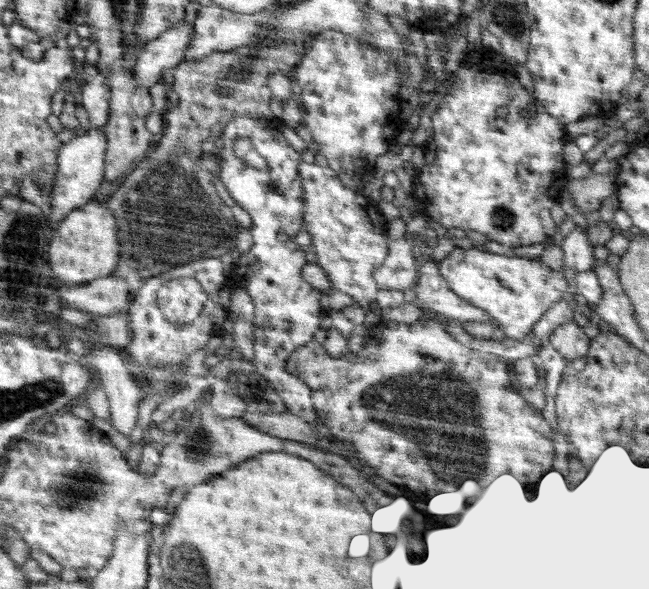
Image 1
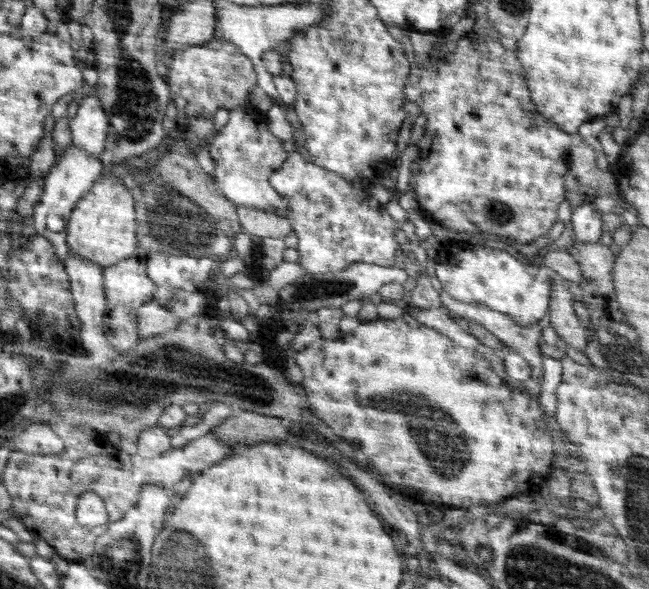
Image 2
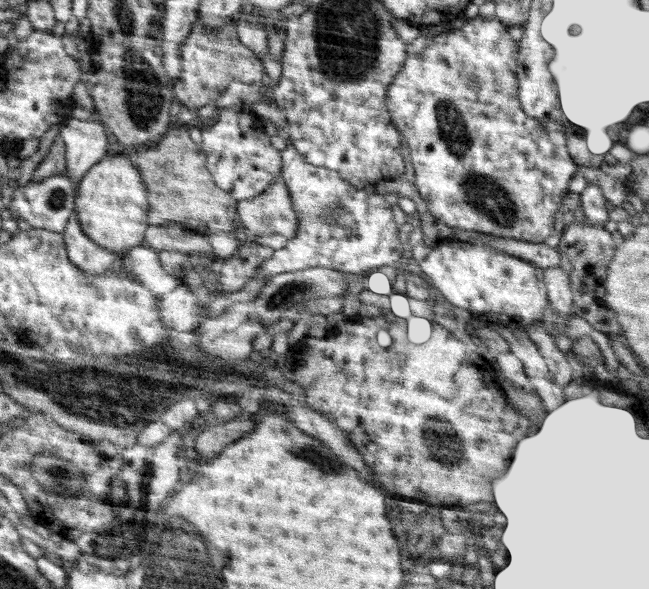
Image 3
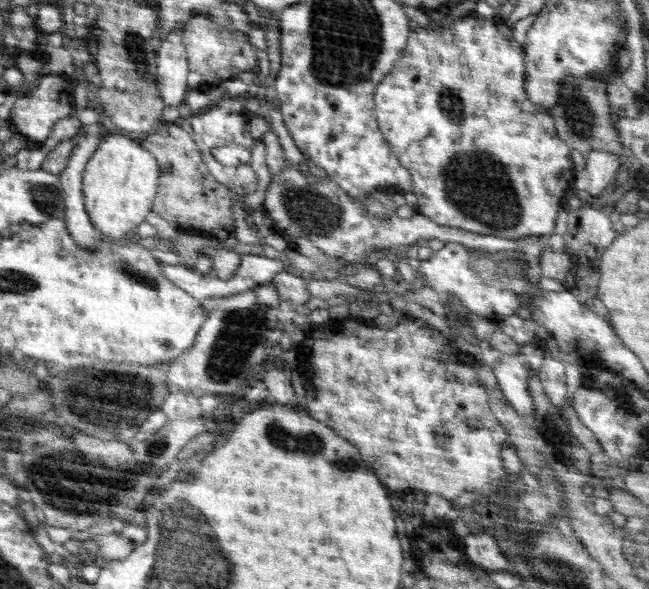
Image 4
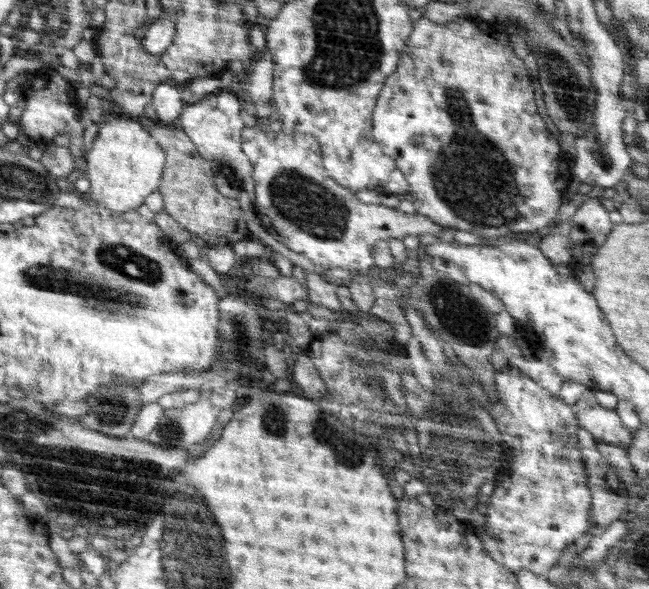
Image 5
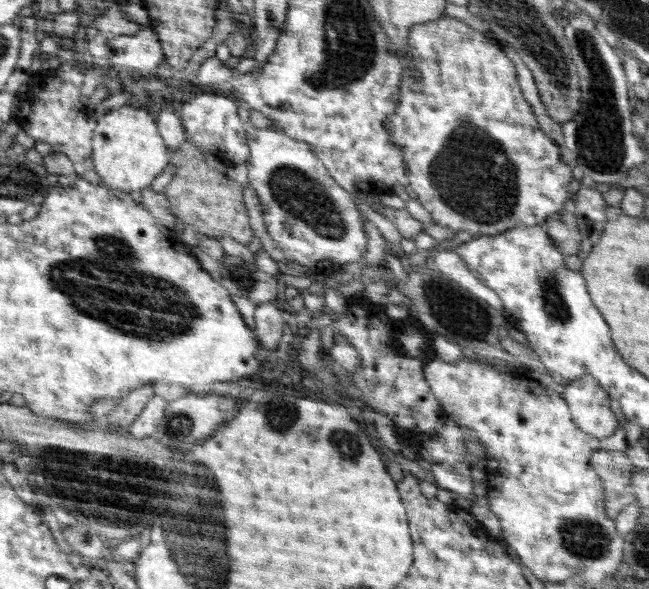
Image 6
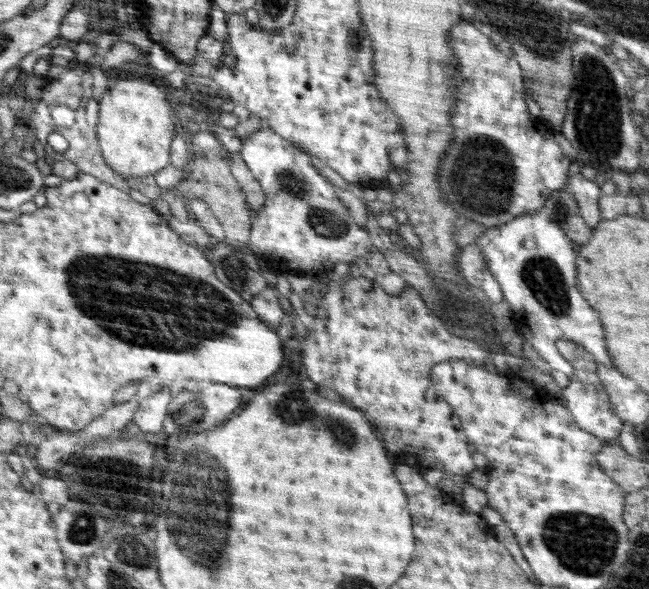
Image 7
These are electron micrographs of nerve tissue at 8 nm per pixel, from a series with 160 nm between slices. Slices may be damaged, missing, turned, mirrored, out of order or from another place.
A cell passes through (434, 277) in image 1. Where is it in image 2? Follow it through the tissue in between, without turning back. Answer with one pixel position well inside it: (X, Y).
(524, 340)

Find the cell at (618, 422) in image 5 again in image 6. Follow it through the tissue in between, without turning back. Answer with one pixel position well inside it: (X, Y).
(590, 408)

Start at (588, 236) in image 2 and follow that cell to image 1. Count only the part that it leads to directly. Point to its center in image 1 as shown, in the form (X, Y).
(516, 292)

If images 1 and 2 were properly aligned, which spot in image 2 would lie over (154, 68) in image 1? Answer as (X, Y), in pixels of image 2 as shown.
(154, 68)

